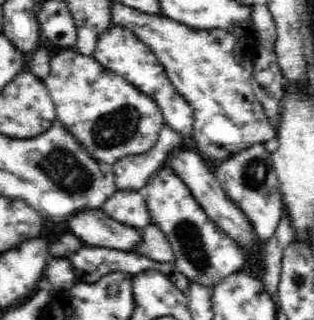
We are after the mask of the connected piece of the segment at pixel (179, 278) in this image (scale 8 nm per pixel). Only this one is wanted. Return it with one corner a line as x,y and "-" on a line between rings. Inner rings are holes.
86,245
70,254
75,272
80,282
94,283
103,275
112,272
131,273
133,275
146,271
162,272
170,281
184,292
188,289
189,279
172,264
158,262
136,252
127,252

